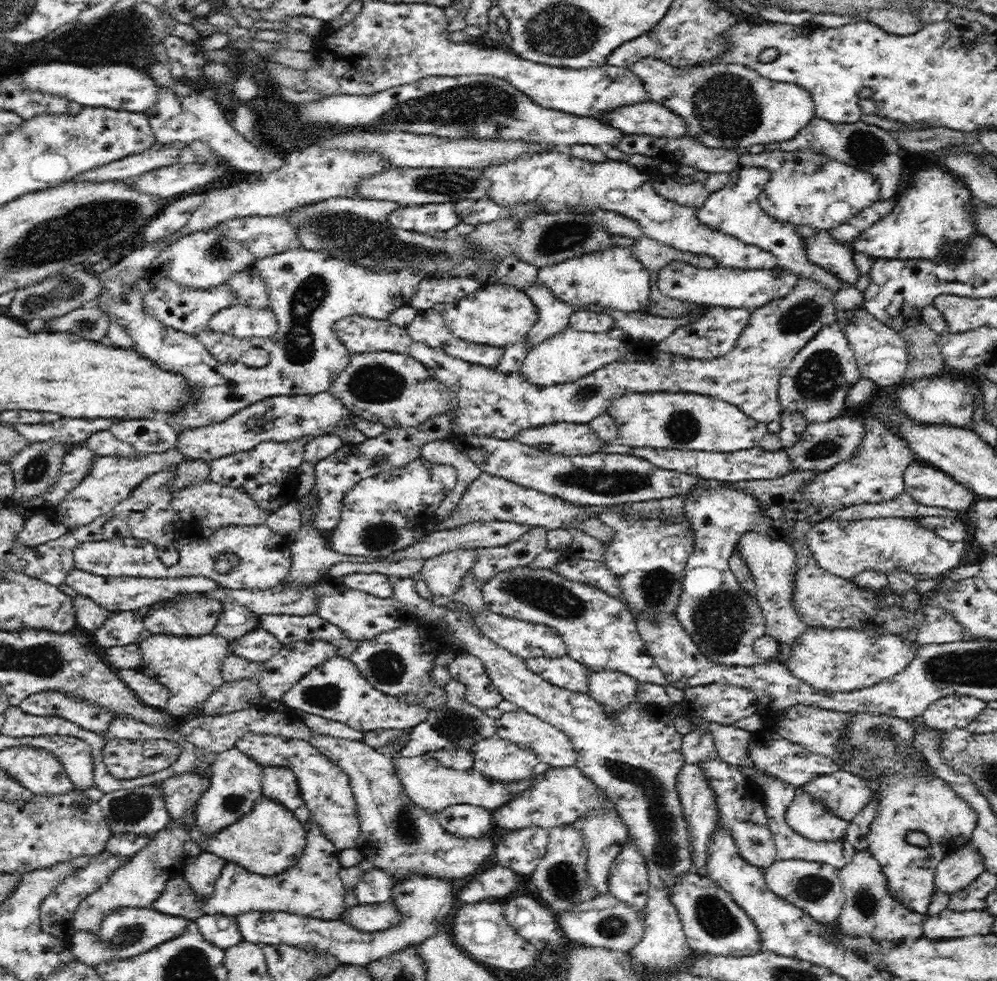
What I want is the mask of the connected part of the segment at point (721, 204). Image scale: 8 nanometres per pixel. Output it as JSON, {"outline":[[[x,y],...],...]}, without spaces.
{"outline":[[[746,161],[732,170],[727,188],[709,194],[708,199],[699,208],[697,217],[700,222],[739,238],[742,242],[755,244],[777,258],[777,264],[787,271],[799,276],[810,275],[814,271],[809,259],[807,239],[798,232],[798,224],[778,220],[769,214],[759,204],[759,195],[765,190],[768,182],[766,170],[750,166]]]}

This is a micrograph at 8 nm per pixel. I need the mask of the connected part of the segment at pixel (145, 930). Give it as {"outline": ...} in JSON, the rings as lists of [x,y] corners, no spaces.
{"outline":[[[128,907],[108,916],[103,922],[99,936],[76,931],[69,947],[74,959],[94,965],[108,958],[132,957],[155,949],[158,945],[182,937],[186,933],[188,920],[164,914],[154,908]]]}

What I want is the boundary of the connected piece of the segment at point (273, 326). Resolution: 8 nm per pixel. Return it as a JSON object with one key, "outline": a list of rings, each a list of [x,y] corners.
{"outline":[[[238,302],[216,312],[209,320],[209,329],[231,333],[240,340],[252,337],[272,338],[277,330],[277,318],[269,306],[254,307]]]}

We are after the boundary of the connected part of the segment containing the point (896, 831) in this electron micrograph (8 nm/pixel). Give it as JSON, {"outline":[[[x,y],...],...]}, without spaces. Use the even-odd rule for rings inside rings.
{"outline":[[[871,710],[851,711],[844,726],[840,726],[835,761],[841,766],[842,771],[868,779],[874,788],[877,812],[867,836],[869,844],[867,850],[881,864],[888,899],[892,899],[900,908],[912,909],[915,913],[926,915],[936,888],[937,863],[962,846],[964,842],[971,840],[980,817],[971,803],[966,798],[962,798],[950,782],[931,771],[927,760],[920,751],[914,749],[914,740],[914,724],[906,718],[900,718],[891,712],[880,714]],[[910,831],[926,833],[930,840],[929,847],[908,844],[906,834]]]}

